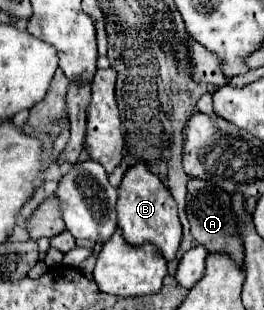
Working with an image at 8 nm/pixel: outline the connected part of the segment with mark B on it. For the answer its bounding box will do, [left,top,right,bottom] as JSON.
[118,166,182,260]

